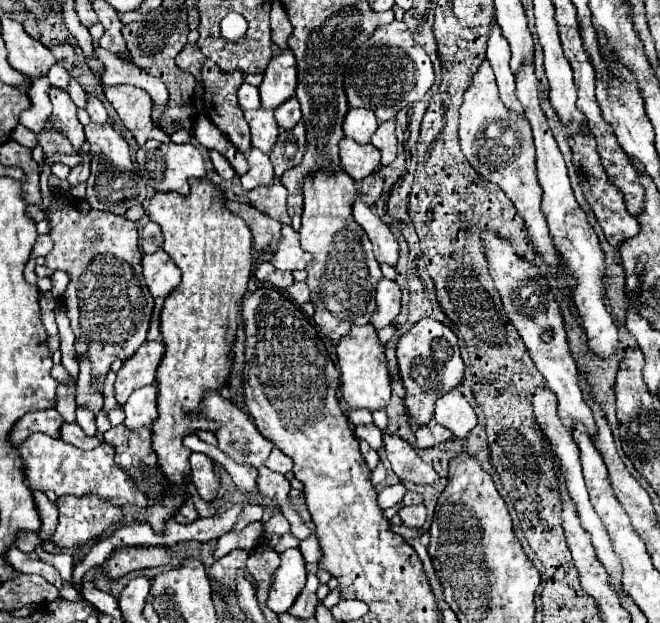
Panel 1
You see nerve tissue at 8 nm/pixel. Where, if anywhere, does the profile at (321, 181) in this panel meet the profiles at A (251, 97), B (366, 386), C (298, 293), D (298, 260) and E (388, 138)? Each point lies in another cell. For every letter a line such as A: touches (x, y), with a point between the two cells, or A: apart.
A: apart
B: touches (350, 329)
C: touches (309, 289)
D: touches (304, 250)
E: apart

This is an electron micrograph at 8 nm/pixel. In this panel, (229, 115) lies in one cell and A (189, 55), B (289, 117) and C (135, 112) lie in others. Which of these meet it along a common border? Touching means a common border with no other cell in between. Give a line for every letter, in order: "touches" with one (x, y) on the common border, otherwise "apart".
A: touches (200, 69)
B: apart
C: apart

